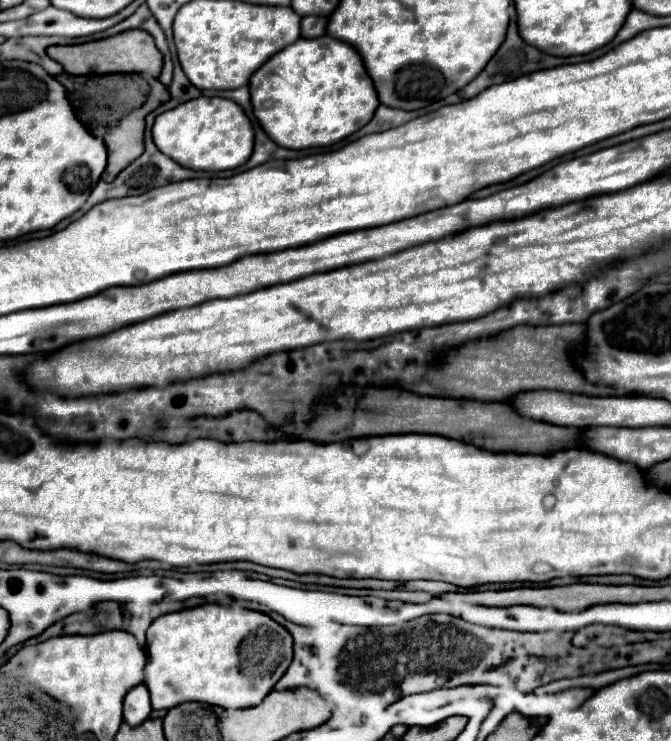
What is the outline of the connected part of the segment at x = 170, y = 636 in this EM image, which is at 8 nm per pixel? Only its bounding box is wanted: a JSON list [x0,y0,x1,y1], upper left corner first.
[144,604,280,710]

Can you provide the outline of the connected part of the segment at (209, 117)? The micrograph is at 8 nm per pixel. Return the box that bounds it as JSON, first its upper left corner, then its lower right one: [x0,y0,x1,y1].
[152,96,254,172]

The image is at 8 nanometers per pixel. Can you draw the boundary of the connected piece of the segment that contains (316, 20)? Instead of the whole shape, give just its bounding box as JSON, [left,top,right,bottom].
[302,16,326,38]

